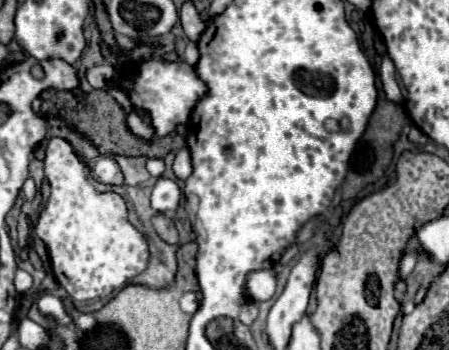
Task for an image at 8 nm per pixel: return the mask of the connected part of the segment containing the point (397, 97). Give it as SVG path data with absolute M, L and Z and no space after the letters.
M389 57L383 59L381 63L381 83L383 83L383 89L385 89L385 95L389 101L393 103L403 103L403 97L401 97L401 91L399 91L399 85L395 81L395 67L393 67L393 61Z

